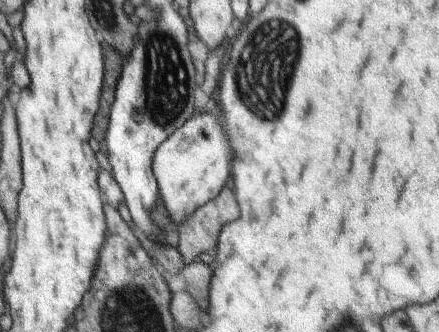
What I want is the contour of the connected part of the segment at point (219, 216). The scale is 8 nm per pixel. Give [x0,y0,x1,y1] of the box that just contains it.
[176,185,238,264]

